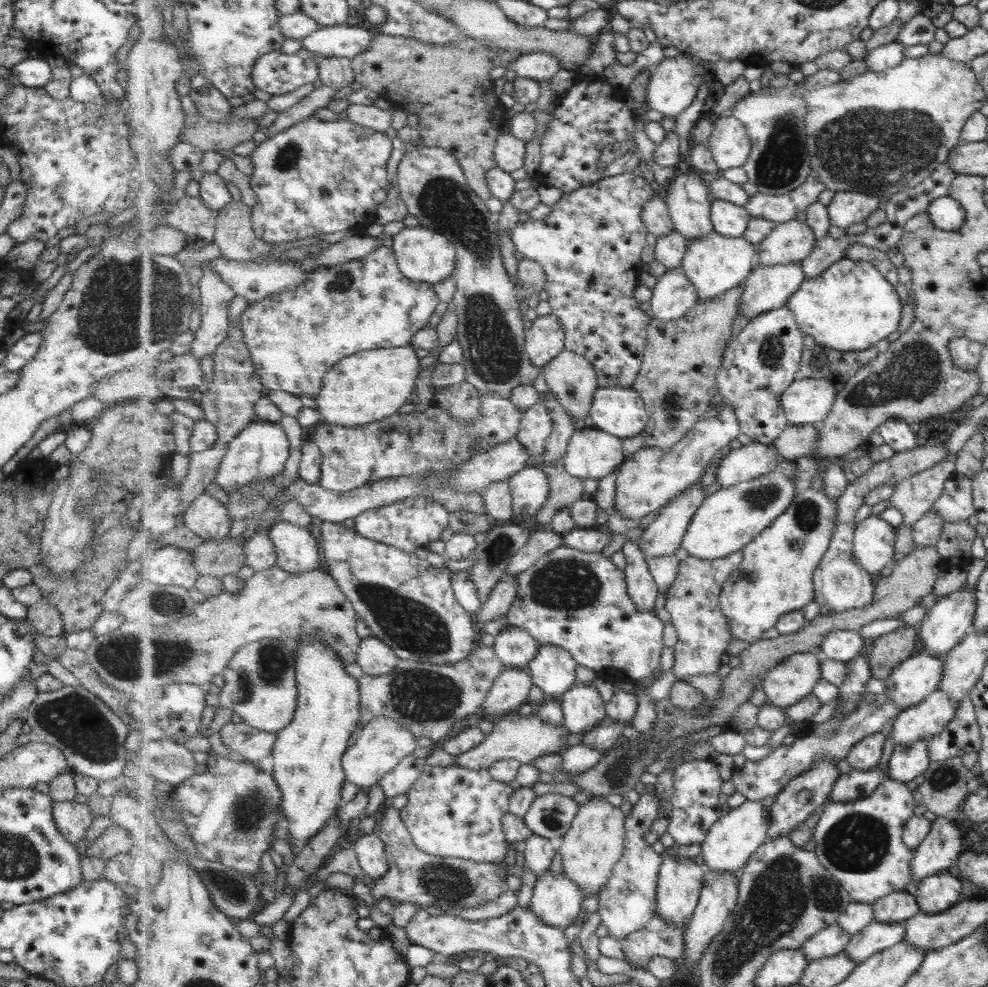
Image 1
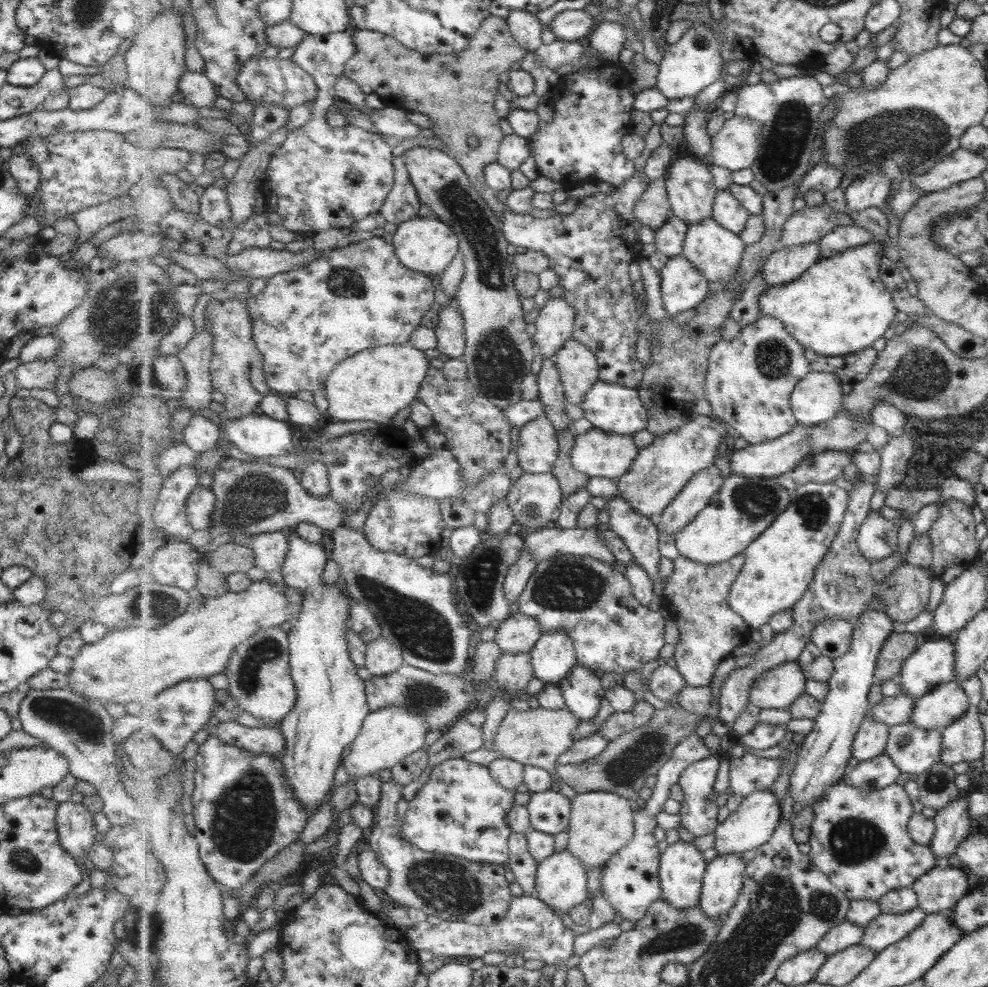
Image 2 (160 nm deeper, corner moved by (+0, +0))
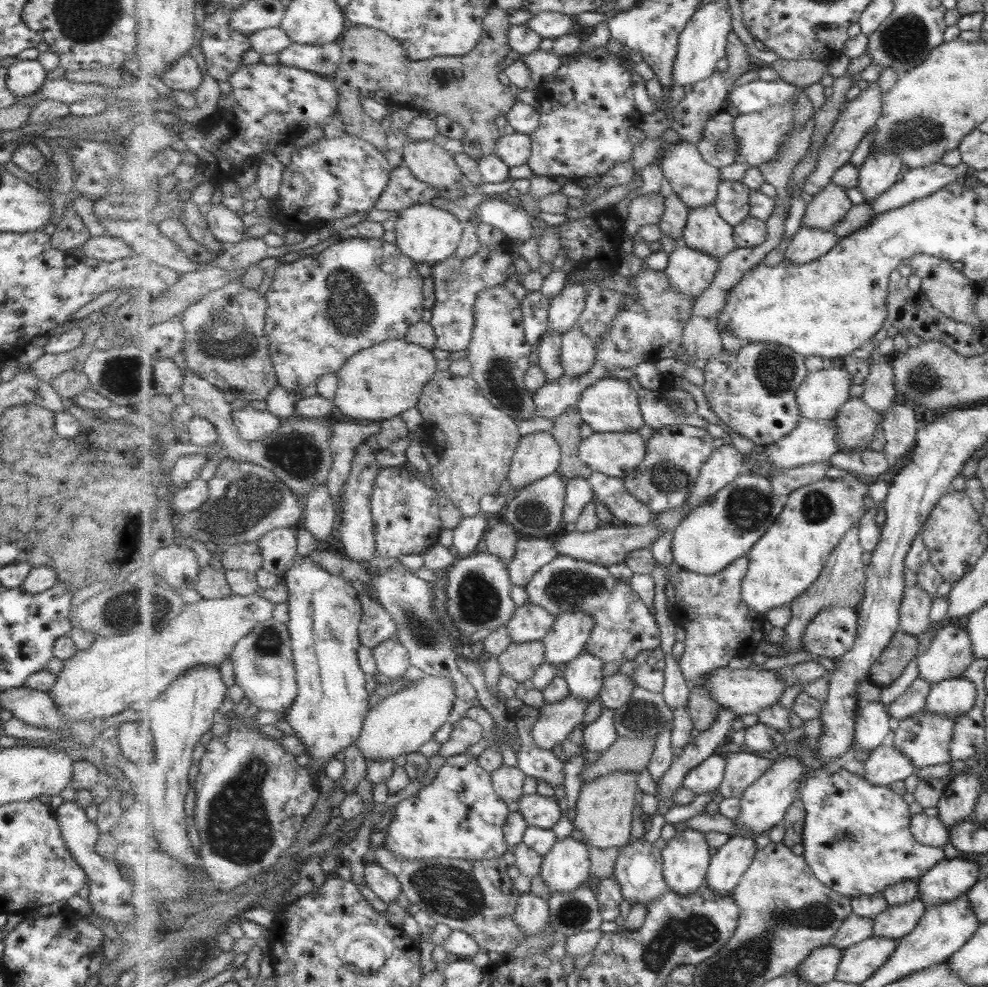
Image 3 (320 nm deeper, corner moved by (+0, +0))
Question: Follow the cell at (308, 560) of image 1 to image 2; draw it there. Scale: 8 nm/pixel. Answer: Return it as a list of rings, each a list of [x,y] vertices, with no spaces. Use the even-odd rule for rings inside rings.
[[[296,531],[289,535],[289,540],[290,549],[281,573],[288,586],[299,588],[305,595],[301,601],[303,610],[300,611],[297,619],[292,623],[292,629],[288,632],[291,676],[294,677],[294,683],[298,688],[298,702],[279,724],[279,728],[286,736],[286,753],[282,761],[286,768],[287,778],[295,794],[305,805],[305,810],[309,810],[313,816],[323,801],[331,798],[331,792],[337,786],[335,773],[344,762],[343,752],[358,738],[364,720],[371,710],[366,695],[366,684],[357,675],[357,666],[352,659],[348,641],[348,619],[354,603],[341,588],[337,588],[336,585],[329,586],[323,580],[323,572],[331,556],[325,554],[320,543],[305,540]]]

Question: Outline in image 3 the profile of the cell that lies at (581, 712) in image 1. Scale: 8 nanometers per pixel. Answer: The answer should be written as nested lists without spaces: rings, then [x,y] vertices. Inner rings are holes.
[[[583,652],[560,671],[572,694],[589,702],[599,698],[604,685],[604,662],[590,652]]]

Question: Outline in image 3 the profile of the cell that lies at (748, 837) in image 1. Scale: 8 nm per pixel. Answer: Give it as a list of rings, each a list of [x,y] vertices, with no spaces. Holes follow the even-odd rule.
[[[784,755],[783,758],[775,761],[770,771],[747,787],[744,792],[744,797],[741,799],[741,814],[735,820],[736,829],[763,834],[783,824],[791,805],[798,798],[797,790],[802,786],[803,774],[805,774],[805,766],[795,756]]]

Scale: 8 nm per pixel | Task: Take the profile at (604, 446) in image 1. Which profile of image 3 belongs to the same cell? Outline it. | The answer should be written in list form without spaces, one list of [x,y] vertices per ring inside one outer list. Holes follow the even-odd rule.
[[[594,432],[582,440],[579,456],[593,472],[625,478],[643,463],[647,440],[635,432]]]

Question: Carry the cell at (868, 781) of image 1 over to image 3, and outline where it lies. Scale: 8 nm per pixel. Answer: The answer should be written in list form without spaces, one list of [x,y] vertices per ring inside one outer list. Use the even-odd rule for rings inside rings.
[[[891,739],[870,752],[868,759],[863,762],[865,778],[871,784],[888,786],[899,780],[907,780],[913,772],[913,761],[897,748]]]

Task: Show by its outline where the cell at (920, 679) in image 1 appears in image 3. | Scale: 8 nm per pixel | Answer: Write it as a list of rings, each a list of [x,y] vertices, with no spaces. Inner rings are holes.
[[[942,623],[931,646],[917,656],[919,677],[936,683],[964,674],[972,661],[972,648],[965,628]]]

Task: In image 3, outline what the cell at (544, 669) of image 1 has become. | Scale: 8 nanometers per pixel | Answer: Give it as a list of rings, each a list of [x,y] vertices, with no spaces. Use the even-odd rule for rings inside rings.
[[[563,612],[554,627],[542,638],[546,660],[559,671],[581,655],[595,628],[595,620],[583,612]]]

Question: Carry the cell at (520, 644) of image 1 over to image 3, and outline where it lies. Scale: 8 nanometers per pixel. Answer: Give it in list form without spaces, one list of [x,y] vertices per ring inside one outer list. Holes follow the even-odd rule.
[[[526,600],[506,625],[513,641],[526,643],[541,641],[554,627],[555,622],[556,618],[545,608]]]

